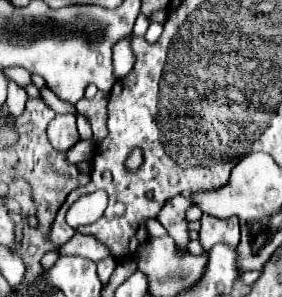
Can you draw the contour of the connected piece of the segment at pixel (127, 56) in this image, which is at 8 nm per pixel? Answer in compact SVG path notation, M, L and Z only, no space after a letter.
M124 38L124 42L118 42L114 46L114 76L122 78L132 70L134 54L130 54L130 38Z

